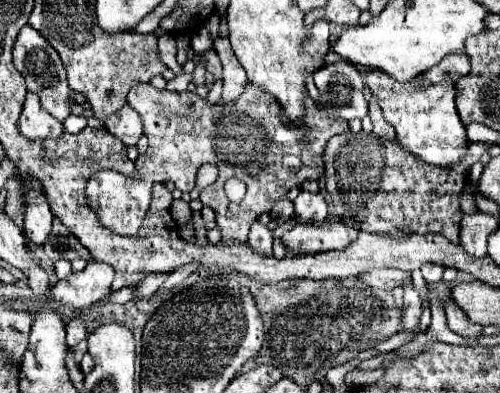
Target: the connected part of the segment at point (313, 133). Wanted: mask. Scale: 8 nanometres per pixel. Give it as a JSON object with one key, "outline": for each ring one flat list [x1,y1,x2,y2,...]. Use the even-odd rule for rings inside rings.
{"outline":[[136,84,128,92,128,104,140,114,144,136,148,138,148,150,134,162,138,180,152,184,172,180,182,192,192,192,198,168,206,162,218,166,218,180,200,192,200,200,218,214,216,220,224,244,236,240,246,242,250,224,260,214,270,212,276,200,284,198,304,180,318,180,324,174,324,146,332,136,348,132,346,120,322,116,312,98,306,100,306,126,290,128,288,124,282,124,280,104,252,84,246,86,244,94,234,104,214,106,188,90,170,92,158,90,152,84],[232,176,246,184,246,198,240,204,230,202,224,194,224,182]]}

